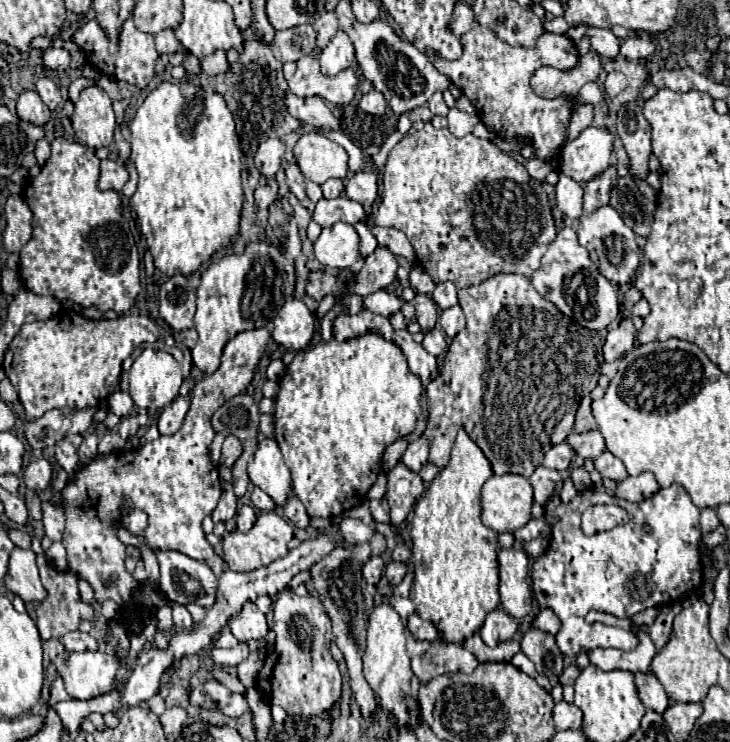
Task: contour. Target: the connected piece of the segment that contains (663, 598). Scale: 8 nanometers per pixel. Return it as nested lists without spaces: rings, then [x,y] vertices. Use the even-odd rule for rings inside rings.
[[[680,484],[660,488],[652,498],[642,502],[628,502],[606,494],[604,490],[586,488],[568,504],[560,504],[552,522],[552,542],[546,560],[534,562],[532,590],[538,604],[552,608],[562,620],[562,628],[556,634],[562,654],[578,654],[580,648],[632,650],[638,644],[634,632],[604,624],[586,624],[584,614],[592,608],[618,618],[632,618],[650,606],[670,604],[698,592],[702,586],[702,534],[698,520],[700,510],[692,504],[688,492]],[[588,504],[618,504],[628,512],[630,520],[610,532],[584,536],[580,530],[580,512],[584,512]],[[644,524],[652,530],[642,532]]]

